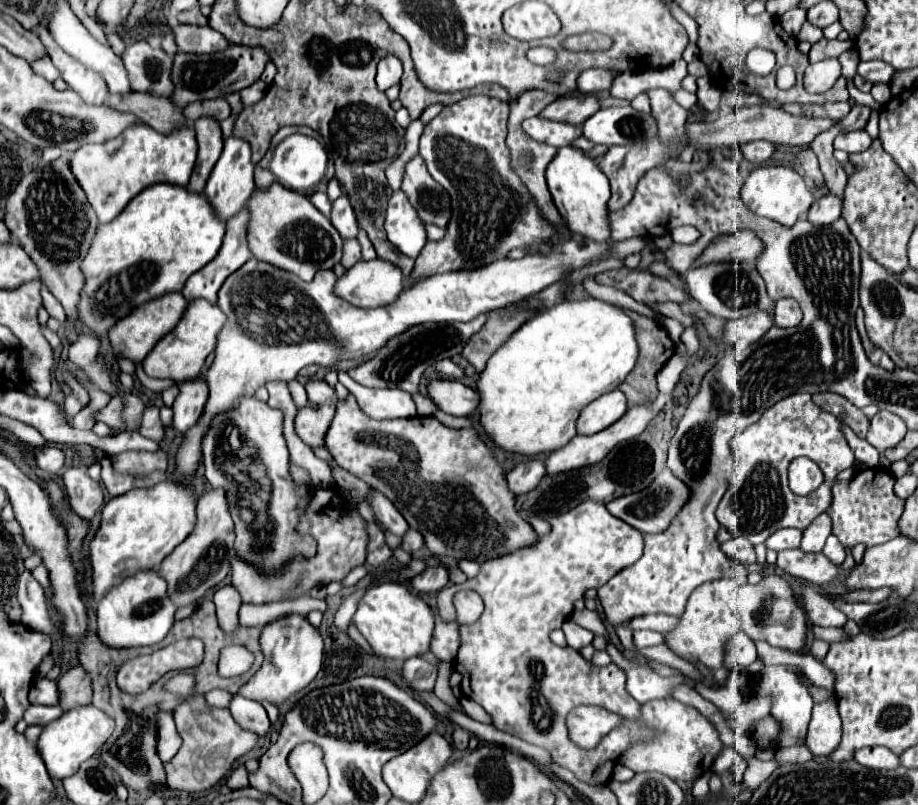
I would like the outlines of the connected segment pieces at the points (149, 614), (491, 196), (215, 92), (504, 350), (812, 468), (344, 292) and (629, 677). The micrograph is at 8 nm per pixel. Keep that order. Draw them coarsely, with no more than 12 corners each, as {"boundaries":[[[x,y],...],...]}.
{"boundaries":[[[156,570],[124,578],[98,602],[98,636],[152,646],[178,606]],[[468,96],[426,124],[420,156],[450,194],[414,282],[544,244],[512,188],[508,104]],[[230,46],[178,52],[176,108],[240,92],[260,78],[270,52]],[[592,296],[524,322],[476,388],[494,442],[576,436],[634,370],[634,320]],[[810,458],[788,468],[792,492],[810,494],[824,474]],[[360,260],[336,282],[354,306],[386,306],[404,274],[386,260]],[[608,644],[612,662],[626,672],[626,690],[640,704],[668,698],[678,676],[662,678],[646,664],[624,658]]]}

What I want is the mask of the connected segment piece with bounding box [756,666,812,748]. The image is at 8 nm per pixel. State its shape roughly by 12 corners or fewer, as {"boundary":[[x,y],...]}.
{"boundary":[[764,666],[756,696],[772,696],[780,748],[806,734],[812,696],[784,666]]}

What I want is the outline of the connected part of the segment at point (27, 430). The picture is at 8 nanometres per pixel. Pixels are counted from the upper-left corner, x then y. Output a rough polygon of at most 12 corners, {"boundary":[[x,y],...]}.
{"boundary":[[18,422],[16,438],[38,448],[48,444],[36,428]]}

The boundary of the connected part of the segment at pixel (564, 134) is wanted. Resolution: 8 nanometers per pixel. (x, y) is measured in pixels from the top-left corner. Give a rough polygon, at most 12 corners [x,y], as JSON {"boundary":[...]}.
{"boundary":[[538,116],[522,128],[534,140],[556,148],[582,136],[582,126]]}

